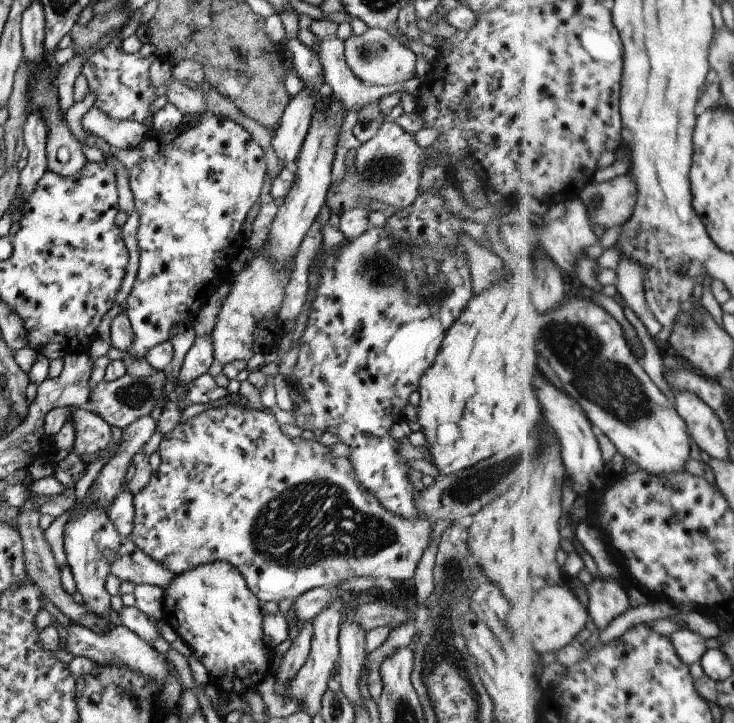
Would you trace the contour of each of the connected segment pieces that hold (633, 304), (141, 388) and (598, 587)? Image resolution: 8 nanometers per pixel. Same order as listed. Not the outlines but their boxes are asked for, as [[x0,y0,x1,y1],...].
[[596,248,663,337],[88,371,169,430],[587,574,632,630]]

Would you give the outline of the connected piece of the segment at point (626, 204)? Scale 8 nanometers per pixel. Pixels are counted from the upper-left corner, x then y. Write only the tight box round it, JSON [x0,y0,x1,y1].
[580,174,637,231]

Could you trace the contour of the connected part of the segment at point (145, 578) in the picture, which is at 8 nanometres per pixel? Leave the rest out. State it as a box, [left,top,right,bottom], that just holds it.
[110,537,176,590]

